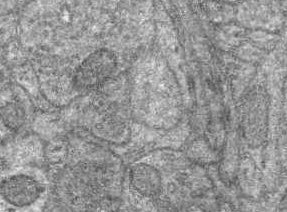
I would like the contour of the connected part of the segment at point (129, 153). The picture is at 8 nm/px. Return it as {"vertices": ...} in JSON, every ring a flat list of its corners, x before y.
{"vertices":[[134,120,130,123,129,130,128,141,119,145,98,139,85,129,75,129,73,133,90,143,111,151,120,157,126,167,154,150,182,150,189,142,189,136,194,132,189,122,179,122,171,129,164,130,152,128]]}

